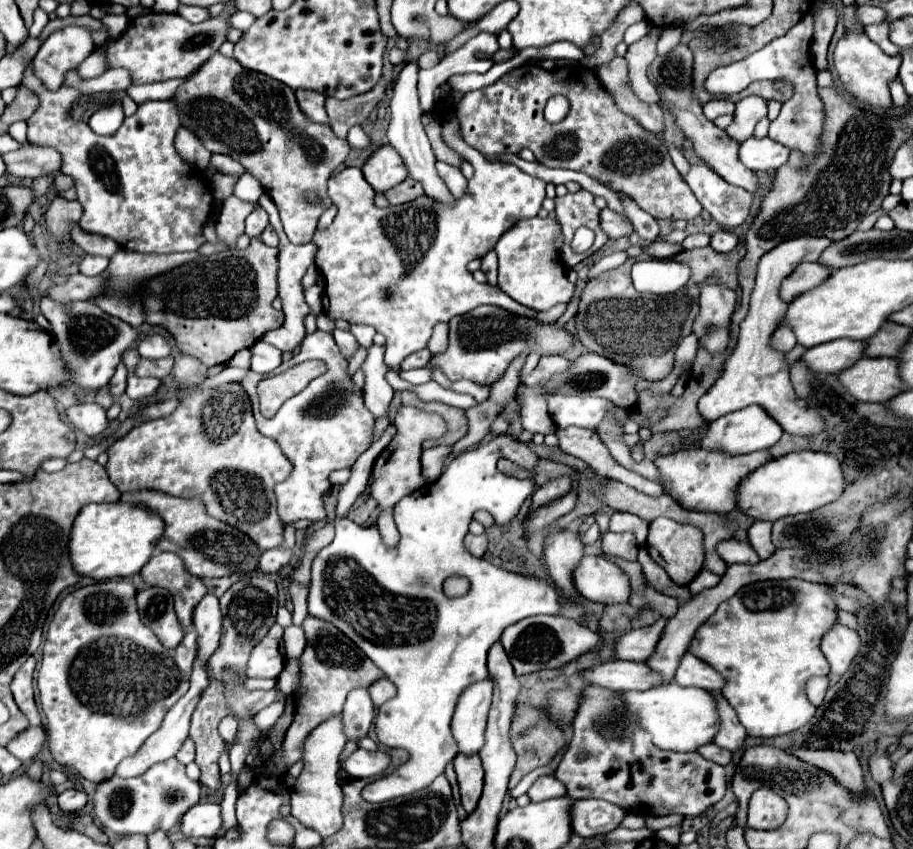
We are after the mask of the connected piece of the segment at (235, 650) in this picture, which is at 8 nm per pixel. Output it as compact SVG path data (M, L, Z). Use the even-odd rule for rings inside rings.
M245 575L243 579L233 583L219 601L223 613L223 635L217 651L209 657L209 667L215 679L221 679L221 671L227 667L239 673L245 671L253 643L257 643L257 639L261 639L261 635L265 635L265 631L269 631L269 627L275 623L277 583L263 575L253 575L253 577Z

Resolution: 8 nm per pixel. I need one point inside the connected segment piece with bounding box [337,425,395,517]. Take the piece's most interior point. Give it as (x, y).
(360, 472)

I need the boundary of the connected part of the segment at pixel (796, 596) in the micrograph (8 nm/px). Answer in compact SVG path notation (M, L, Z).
M801 579L789 581L759 581L743 587L729 601L721 603L719 609L699 625L687 653L695 655L719 671L725 679L721 695L735 709L739 723L751 737L777 737L795 731L811 721L817 707L805 695L805 681L813 675L827 675L829 663L819 649L821 635L829 629L831 621L837 619L837 605L827 595L827 585L809 583Z

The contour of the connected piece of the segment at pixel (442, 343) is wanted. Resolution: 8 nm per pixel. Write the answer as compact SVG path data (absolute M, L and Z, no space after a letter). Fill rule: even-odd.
M437 323L437 327L433 329L433 335L431 335L431 339L429 339L429 343L427 343L427 349L431 351L431 355L435 357L435 355L439 355L447 348L447 331L449 331L449 327L447 327L447 323Z

